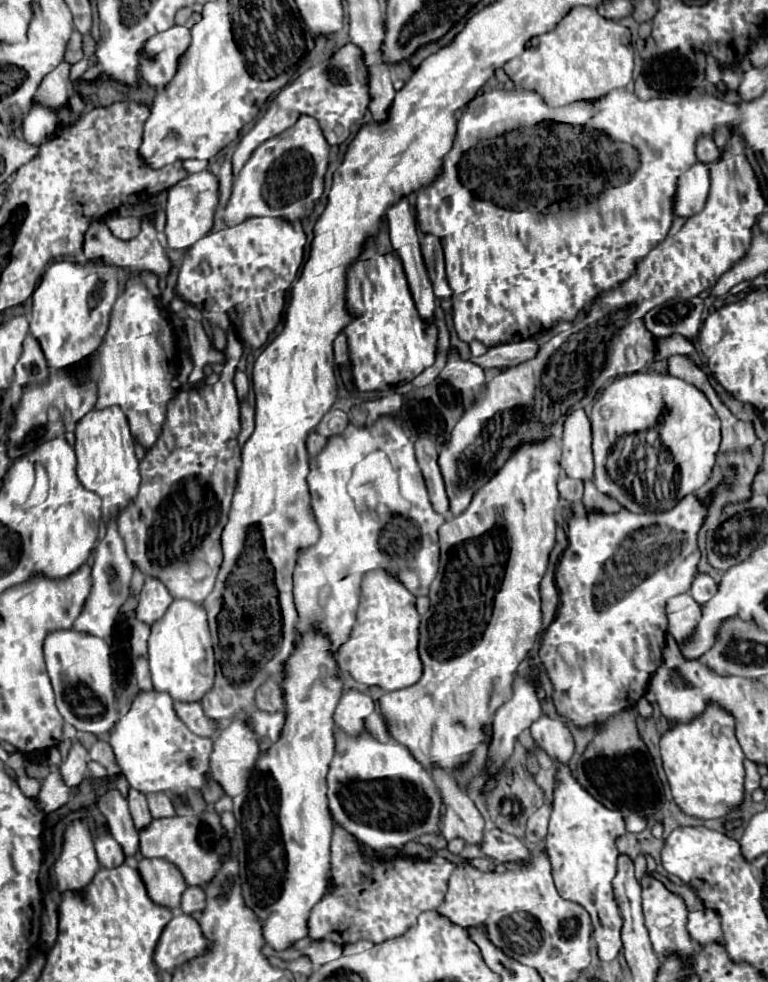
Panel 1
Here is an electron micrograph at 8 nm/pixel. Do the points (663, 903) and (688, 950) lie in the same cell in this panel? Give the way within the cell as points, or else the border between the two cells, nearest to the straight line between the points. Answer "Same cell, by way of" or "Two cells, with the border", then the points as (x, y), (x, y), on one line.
Same cell, by way of (678, 907), (685, 945)

